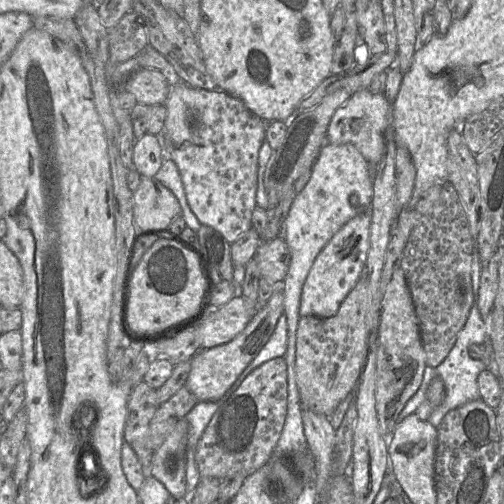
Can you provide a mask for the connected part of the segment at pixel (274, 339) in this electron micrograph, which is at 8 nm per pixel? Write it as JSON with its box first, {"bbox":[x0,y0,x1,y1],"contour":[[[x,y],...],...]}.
{"bbox":[224,314,288,397],"contour":[[[283,314],[275,327],[275,330],[268,340],[268,342],[261,349],[259,354],[254,358],[254,360],[247,366],[247,368],[242,372],[234,384],[229,388],[224,397],[229,397],[244,381],[244,379],[258,366],[264,362],[277,357],[284,357],[287,351],[288,342],[288,326],[287,317]]]}

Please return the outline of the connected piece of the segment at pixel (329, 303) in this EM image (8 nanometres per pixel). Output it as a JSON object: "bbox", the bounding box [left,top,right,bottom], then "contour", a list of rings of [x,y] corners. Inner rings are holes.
{"bbox":[299,210,370,318],"contour":[[[370,210],[358,214],[346,223],[321,250],[303,285],[299,314],[329,318],[334,316],[342,302],[362,276],[370,247]]]}

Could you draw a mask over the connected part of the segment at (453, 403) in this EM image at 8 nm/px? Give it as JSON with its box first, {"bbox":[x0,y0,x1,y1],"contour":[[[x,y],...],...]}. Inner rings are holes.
{"bbox":[397,338,494,429],"contour":[[[488,338],[484,341],[483,344],[480,344],[483,345],[484,349],[488,354],[489,362],[483,362],[480,360],[472,359],[470,357],[470,354],[468,353],[469,351],[465,351],[465,347],[462,347],[459,350],[460,344],[458,343],[459,341],[456,341],[454,347],[452,348],[448,356],[439,366],[430,367],[427,365],[424,371],[421,386],[419,387],[418,391],[409,399],[409,401],[406,403],[405,407],[401,411],[397,420],[397,425],[401,423],[407,416],[414,414],[417,408],[426,400],[427,388],[431,380],[434,378],[441,379],[446,388],[446,395],[443,402],[433,410],[430,417],[428,418],[428,422],[436,429],[439,427],[443,418],[448,412],[458,407],[461,407],[466,403],[481,399],[477,378],[481,372],[488,370],[489,368],[494,368],[492,344],[490,343]]]}

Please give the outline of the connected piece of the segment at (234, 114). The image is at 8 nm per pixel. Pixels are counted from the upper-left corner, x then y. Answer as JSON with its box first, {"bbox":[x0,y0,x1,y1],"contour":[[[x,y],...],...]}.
{"bbox":[159,81,269,243],"contour":[[[183,81],[171,87],[170,94],[165,102],[167,116],[164,127],[159,136],[164,148],[164,159],[172,159],[178,167],[181,180],[184,186],[188,205],[201,224],[208,225],[218,232],[230,243],[234,243],[240,235],[253,227],[252,213],[257,206],[256,193],[258,187],[258,155],[264,141],[266,141],[266,127],[269,123],[264,122],[252,114],[237,97],[225,91],[210,91],[202,88],[195,88]]]}

